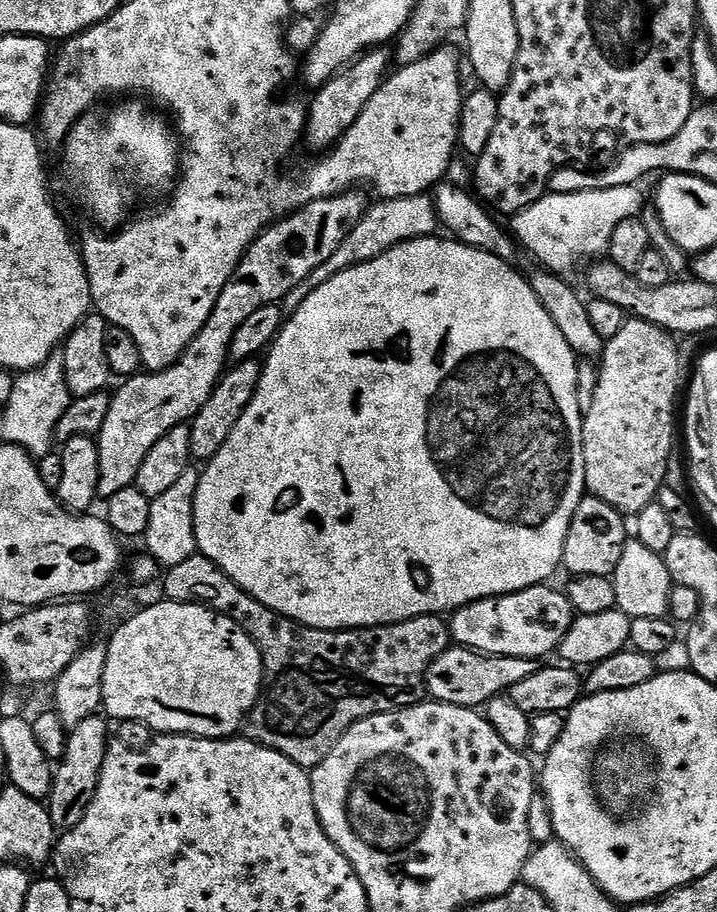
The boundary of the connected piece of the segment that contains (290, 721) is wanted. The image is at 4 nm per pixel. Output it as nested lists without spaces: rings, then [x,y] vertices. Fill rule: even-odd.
[[[195,554],[173,568],[164,576],[164,596],[179,604],[200,604],[213,608],[223,616],[229,616],[258,646],[264,663],[264,687],[262,695],[244,720],[242,736],[255,744],[266,746],[294,762],[299,768],[317,768],[338,746],[342,734],[352,724],[370,718],[379,712],[397,712],[421,703],[425,699],[424,679],[438,654],[453,643],[449,621],[443,615],[419,616],[397,624],[383,624],[377,628],[346,628],[342,632],[318,630],[294,622],[270,606],[262,606],[246,590],[242,590],[210,558]]]

